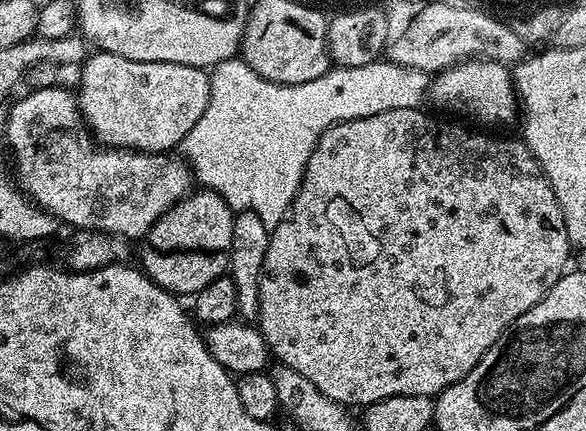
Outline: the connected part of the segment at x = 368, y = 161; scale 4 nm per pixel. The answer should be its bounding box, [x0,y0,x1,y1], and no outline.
[258,107,570,409]

